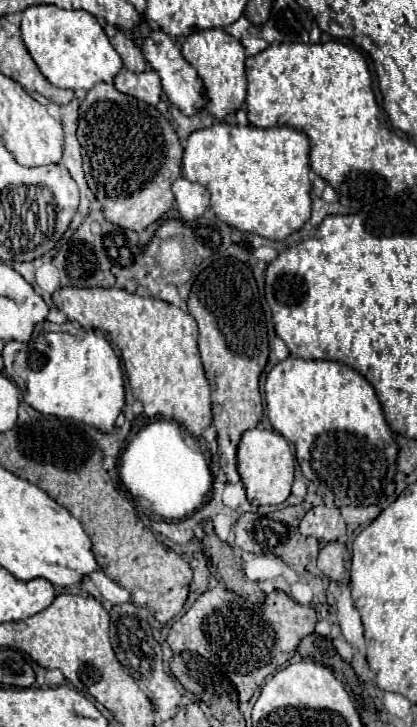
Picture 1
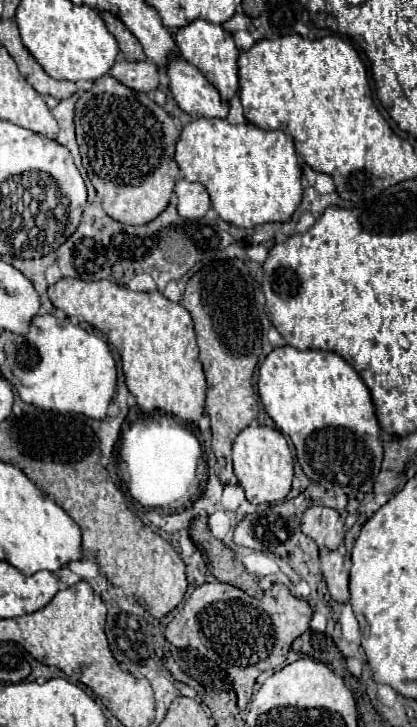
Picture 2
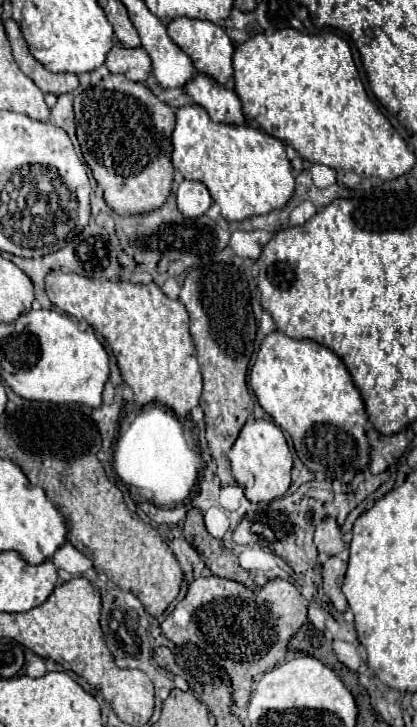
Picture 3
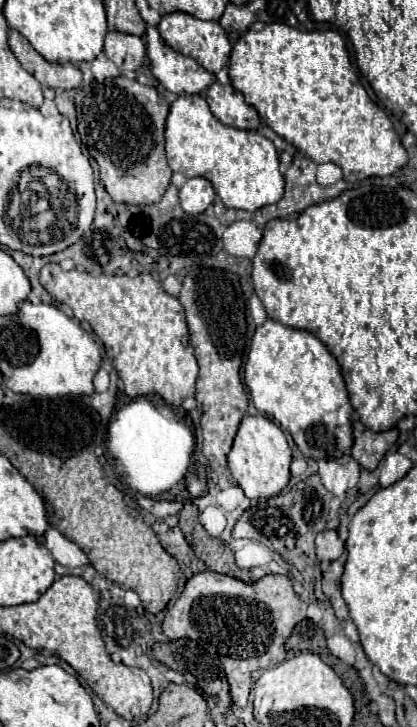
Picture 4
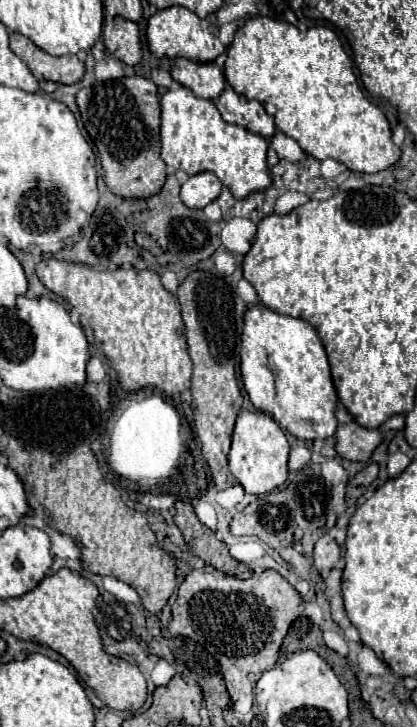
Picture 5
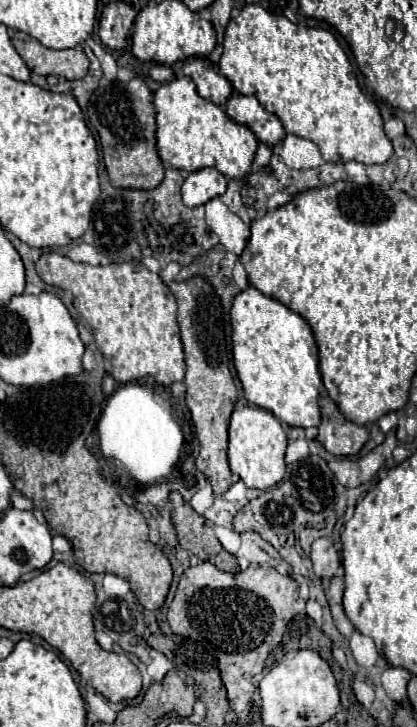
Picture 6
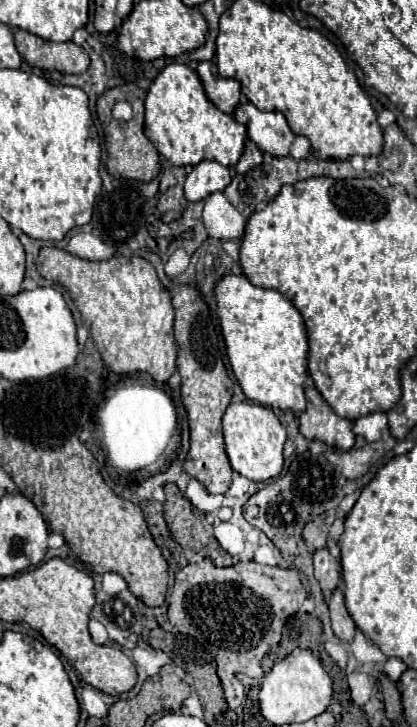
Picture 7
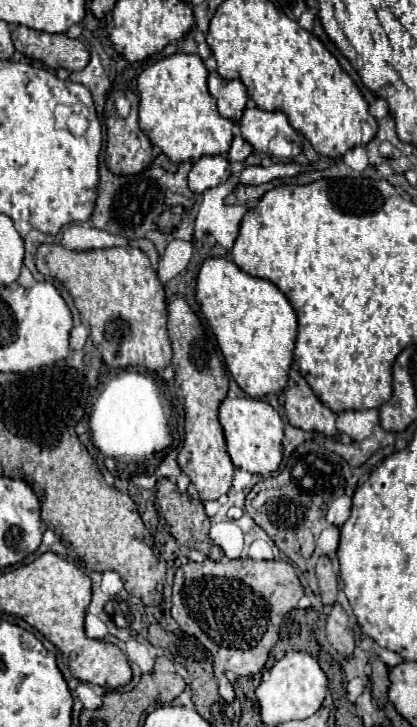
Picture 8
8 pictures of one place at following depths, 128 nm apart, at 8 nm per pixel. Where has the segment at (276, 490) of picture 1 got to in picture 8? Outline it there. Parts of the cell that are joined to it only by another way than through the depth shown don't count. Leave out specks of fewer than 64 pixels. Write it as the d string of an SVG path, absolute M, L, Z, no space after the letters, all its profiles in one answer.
M226 398L220 404L220 424L224 428L228 454L236 468L242 468L250 474L270 476L278 470L282 462L282 438L284 438L284 422L278 412L264 400L256 398Z

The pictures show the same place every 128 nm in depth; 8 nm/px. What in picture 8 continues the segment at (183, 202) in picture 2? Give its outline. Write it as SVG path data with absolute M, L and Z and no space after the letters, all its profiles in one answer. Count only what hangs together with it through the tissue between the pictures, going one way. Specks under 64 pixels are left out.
M202 156L188 174L188 188L196 194L206 192L230 178L230 162L224 156Z

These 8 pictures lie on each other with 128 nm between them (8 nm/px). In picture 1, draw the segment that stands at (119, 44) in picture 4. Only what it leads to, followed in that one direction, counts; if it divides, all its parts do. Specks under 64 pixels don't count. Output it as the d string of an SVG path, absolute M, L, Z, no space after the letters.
M154 70L140 74L120 72L114 84L96 84L88 90L80 104L78 140L88 188L102 204L104 216L112 224L132 232L142 232L174 206L170 186L182 170L180 140L170 122L152 108L160 102L160 96L160 76Z

